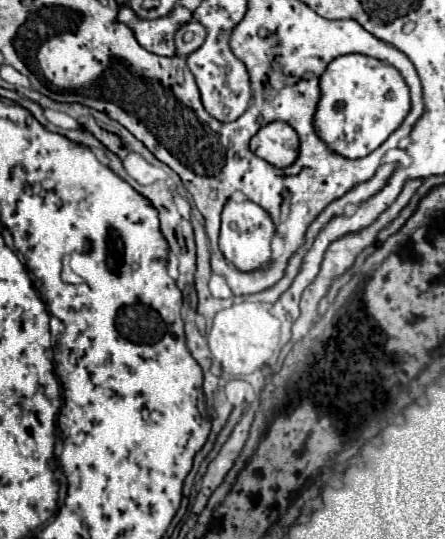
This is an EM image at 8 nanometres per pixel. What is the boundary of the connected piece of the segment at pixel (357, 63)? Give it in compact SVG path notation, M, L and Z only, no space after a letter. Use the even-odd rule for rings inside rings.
M363 54L335 58L321 74L319 90L321 98L313 116L315 132L331 152L351 160L363 158L379 148L411 108L409 88L403 76L395 68L383 66L377 58Z

